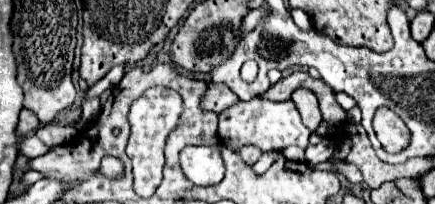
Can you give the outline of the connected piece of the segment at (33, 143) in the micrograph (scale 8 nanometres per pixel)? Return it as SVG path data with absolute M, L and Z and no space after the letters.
M32 136L32 138L22 138L22 140L18 142L20 154L24 154L24 156L28 156L28 158L34 158L34 156L38 156L38 154L44 154L46 148L48 148L48 146L44 146L36 136Z

